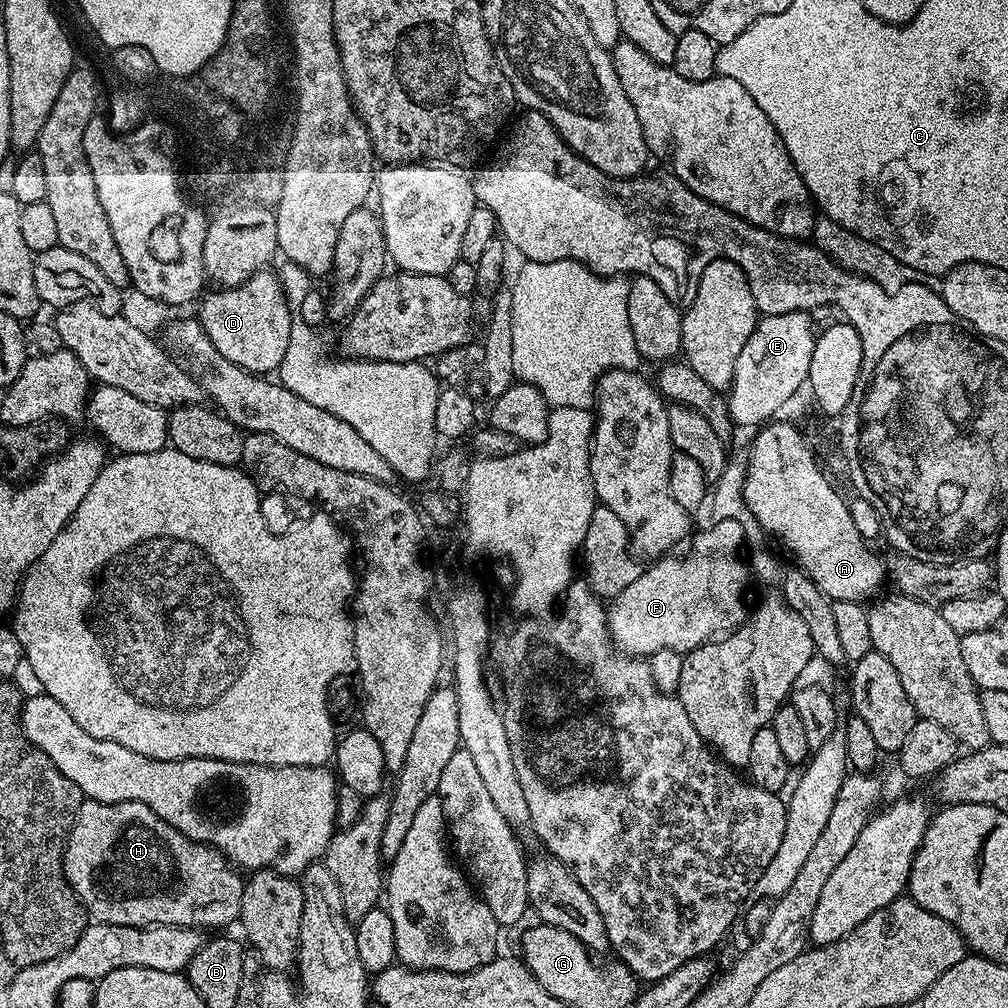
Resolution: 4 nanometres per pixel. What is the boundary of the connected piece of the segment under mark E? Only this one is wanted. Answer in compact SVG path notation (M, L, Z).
M803 310L790 314L761 315L756 328L746 338L742 354L738 354L738 366L734 366L731 388L727 389L728 413L733 425L759 429L769 423L779 408L792 400L792 395L805 387L810 358L814 355L817 333L812 332L812 320Z

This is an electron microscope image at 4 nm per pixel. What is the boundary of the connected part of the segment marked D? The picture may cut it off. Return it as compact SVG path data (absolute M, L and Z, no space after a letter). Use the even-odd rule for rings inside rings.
M261 270L255 272L245 284L216 291L220 292L209 291L199 301L198 319L210 342L214 342L218 354L248 372L275 373L284 363L286 350L294 343L294 312L288 309L288 300L284 297L279 278L272 270Z

